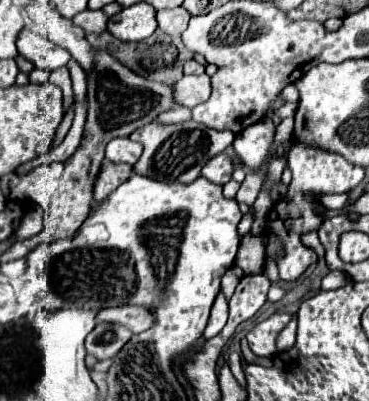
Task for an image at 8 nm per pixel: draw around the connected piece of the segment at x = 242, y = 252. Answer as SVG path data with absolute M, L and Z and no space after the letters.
M246 233L241 240L235 264L242 268L245 275L264 273L264 244L262 235Z

